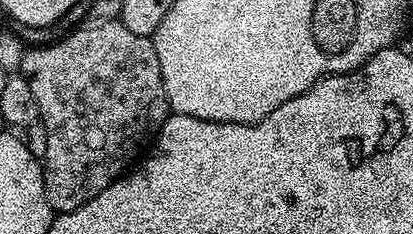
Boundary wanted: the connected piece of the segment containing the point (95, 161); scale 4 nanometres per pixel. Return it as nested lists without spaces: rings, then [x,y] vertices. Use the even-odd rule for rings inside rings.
[[[121,20],[89,25],[84,27],[83,30],[72,31],[67,38],[62,38],[59,42],[52,43],[51,46],[38,46],[35,50],[28,51],[23,56],[22,67],[20,67],[22,77],[28,80],[28,88],[32,88],[32,96],[36,96],[39,119],[44,128],[47,129],[47,154],[45,158],[41,159],[42,179],[44,180],[46,199],[51,211],[58,214],[67,214],[84,204],[88,204],[88,200],[92,200],[92,196],[100,196],[100,192],[104,192],[104,188],[108,188],[108,184],[112,184],[127,173],[139,161],[140,153],[138,154],[138,150],[143,149],[142,151],[145,151],[153,143],[154,139],[158,137],[158,129],[166,123],[167,118],[172,113],[170,102],[166,98],[164,76],[153,41],[144,36],[136,36],[136,32],[128,32],[128,28],[124,28]]]

